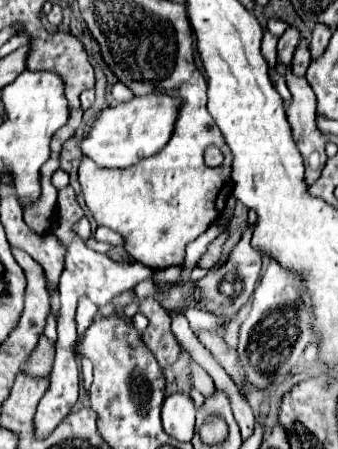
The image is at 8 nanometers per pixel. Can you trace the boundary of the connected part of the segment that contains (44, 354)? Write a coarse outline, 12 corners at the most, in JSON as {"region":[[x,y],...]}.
{"region":[[41,337],[23,371],[33,377],[49,375],[55,347]]}

